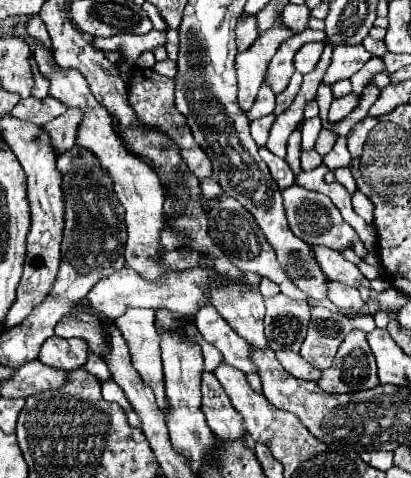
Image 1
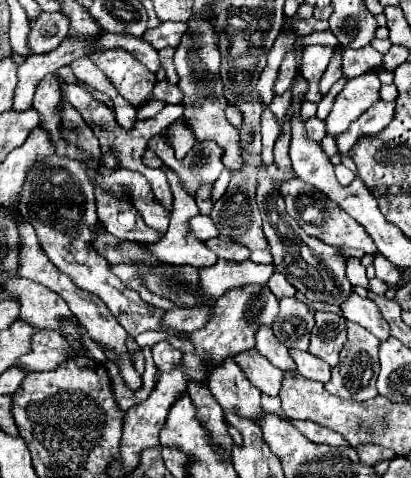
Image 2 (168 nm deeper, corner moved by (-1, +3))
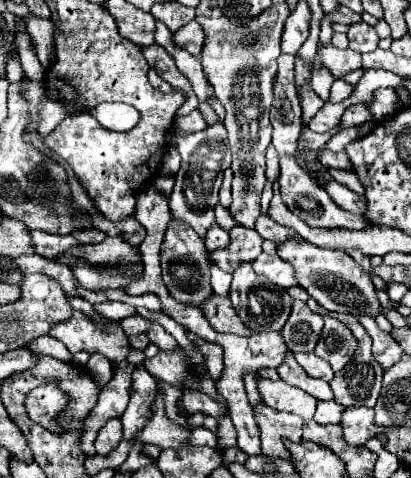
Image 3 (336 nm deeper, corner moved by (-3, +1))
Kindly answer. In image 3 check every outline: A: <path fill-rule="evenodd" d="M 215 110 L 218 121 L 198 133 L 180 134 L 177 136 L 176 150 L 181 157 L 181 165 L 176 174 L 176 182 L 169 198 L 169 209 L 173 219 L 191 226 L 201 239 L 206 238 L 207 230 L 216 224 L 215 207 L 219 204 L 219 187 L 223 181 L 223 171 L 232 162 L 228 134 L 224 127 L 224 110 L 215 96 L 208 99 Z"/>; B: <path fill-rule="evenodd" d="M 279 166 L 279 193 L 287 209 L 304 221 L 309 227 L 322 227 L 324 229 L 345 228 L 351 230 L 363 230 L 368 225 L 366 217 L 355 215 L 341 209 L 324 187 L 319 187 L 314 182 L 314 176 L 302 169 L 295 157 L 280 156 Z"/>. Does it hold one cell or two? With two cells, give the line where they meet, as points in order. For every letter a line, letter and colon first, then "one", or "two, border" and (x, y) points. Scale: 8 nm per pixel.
A: one
B: one

